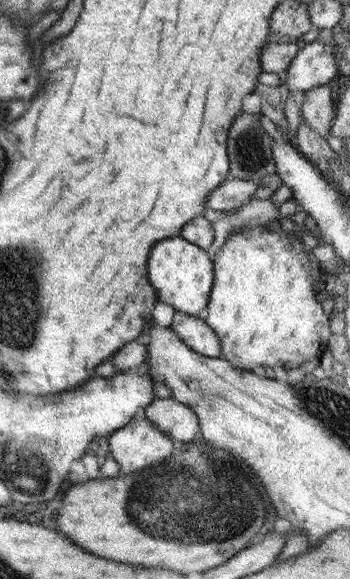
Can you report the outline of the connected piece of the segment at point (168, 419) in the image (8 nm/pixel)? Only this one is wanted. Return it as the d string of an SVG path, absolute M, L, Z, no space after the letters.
M172 397L154 399L144 408L144 415L174 442L195 441L199 436L198 415Z

